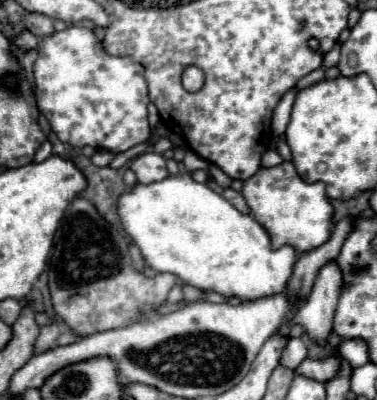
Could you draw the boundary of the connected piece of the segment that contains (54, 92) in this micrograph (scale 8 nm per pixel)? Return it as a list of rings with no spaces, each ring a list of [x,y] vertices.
[[[80,26],[44,36],[36,52],[40,54],[34,62],[38,108],[62,142],[118,154],[150,138],[146,112],[150,100],[138,62],[110,56],[94,32]]]

